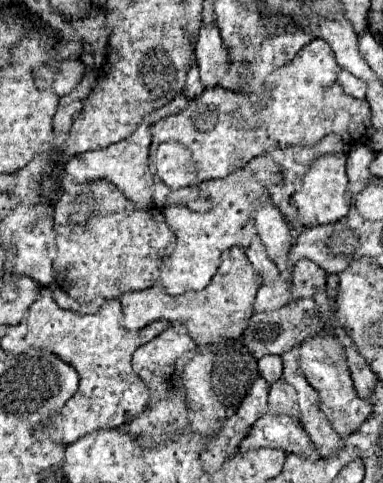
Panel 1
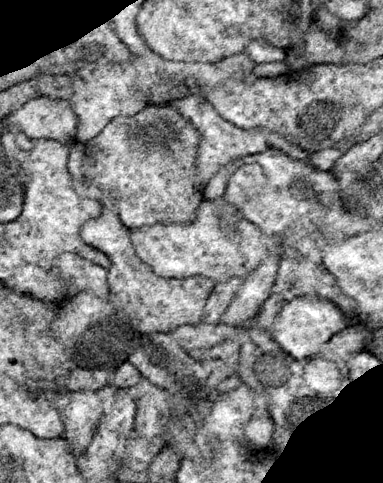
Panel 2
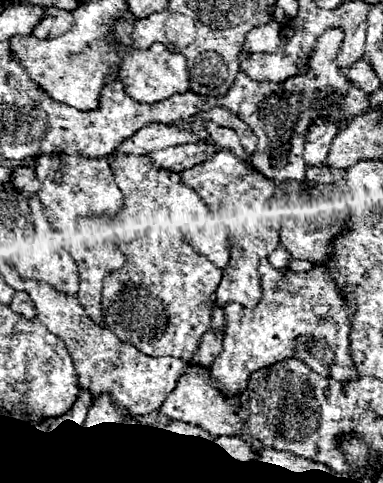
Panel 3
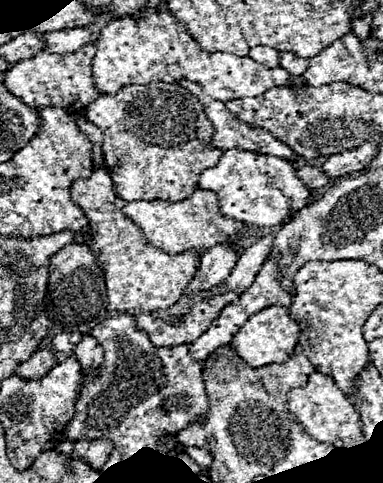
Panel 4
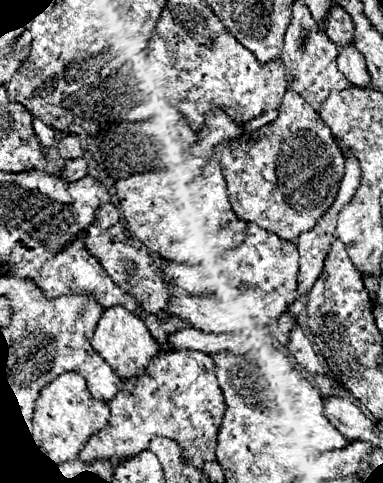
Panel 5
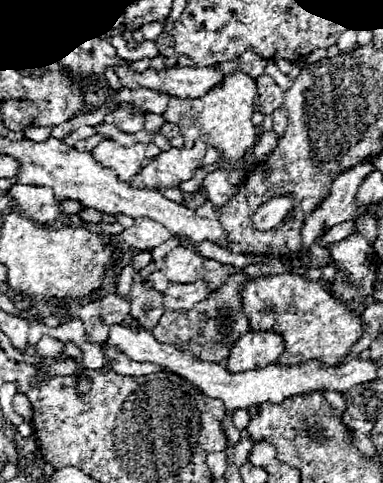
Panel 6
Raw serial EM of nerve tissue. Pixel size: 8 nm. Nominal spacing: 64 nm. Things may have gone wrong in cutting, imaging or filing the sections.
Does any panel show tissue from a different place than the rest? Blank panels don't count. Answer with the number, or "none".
6

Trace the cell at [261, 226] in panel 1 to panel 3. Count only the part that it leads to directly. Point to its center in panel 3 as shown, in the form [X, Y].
[150, 137]

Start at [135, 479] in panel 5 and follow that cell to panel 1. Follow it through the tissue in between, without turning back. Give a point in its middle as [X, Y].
[368, 43]

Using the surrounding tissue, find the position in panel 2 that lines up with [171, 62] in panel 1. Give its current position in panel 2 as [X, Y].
[332, 129]

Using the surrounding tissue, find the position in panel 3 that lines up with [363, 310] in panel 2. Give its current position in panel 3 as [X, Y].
[104, 45]

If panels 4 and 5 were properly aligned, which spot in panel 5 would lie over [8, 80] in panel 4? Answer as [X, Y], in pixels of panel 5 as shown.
[298, 12]

